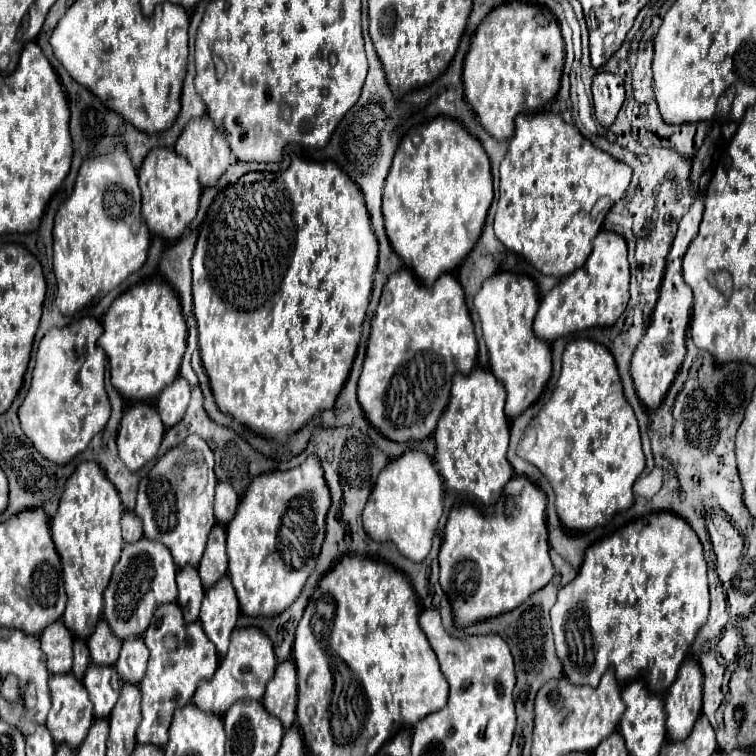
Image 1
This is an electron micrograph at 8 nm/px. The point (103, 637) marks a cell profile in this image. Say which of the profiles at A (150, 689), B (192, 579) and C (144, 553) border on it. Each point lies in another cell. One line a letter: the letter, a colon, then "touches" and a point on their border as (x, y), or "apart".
A: apart
B: apart
C: touches (111, 629)

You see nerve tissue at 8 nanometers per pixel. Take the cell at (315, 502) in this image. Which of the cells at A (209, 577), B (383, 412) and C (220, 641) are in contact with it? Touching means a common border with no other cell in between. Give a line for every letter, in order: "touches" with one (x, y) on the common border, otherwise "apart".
A: touches (225, 550)
B: apart
C: touches (235, 592)

